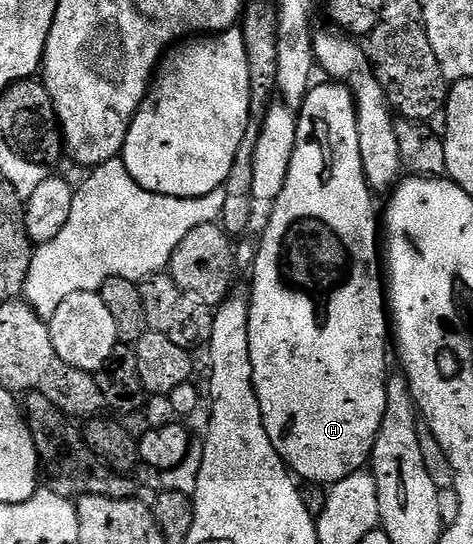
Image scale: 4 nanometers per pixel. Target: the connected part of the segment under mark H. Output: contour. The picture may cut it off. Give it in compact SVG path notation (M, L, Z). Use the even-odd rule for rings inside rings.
M324 81L324 84L313 86L309 91L307 101L304 106L299 108L298 122L296 125L296 148L294 149L294 157L290 163L288 170L288 180L282 189L282 193L278 193L276 202L271 204L268 215L268 224L264 227L264 236L260 239L260 248L256 251L256 264L252 267L252 291L250 290L250 313L249 313L249 337L250 337L250 355L252 361L252 372L254 373L254 385L258 393L258 403L262 409L262 417L264 418L264 428L270 437L270 441L274 445L274 449L279 455L284 458L288 465L289 471L293 476L299 477L301 480L309 479L312 483L325 483L331 485L342 481L346 477L350 477L354 472L361 470L372 458L372 447L376 444L376 435L380 432L382 419L386 413L386 403L388 401L388 381L390 378L390 370L388 371L388 343L390 347L390 315L386 310L386 283L382 278L382 251L376 248L376 207L372 204L374 192L368 185L368 179L364 175L364 166L362 165L362 153L360 152L360 130L358 129L358 117L356 116L356 101L352 94L352 88L339 81Z

